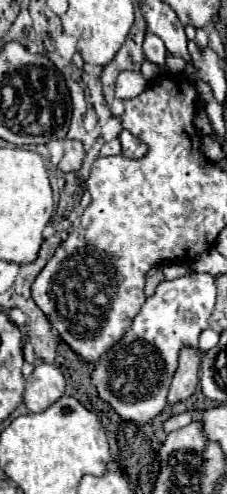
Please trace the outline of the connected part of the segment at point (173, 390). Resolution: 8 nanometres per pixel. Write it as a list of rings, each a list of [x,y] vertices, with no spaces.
[[[184,346],[180,350],[178,368],[174,372],[170,390],[168,390],[168,402],[182,402],[190,398],[198,386],[198,368],[200,368],[202,352],[192,346]]]

